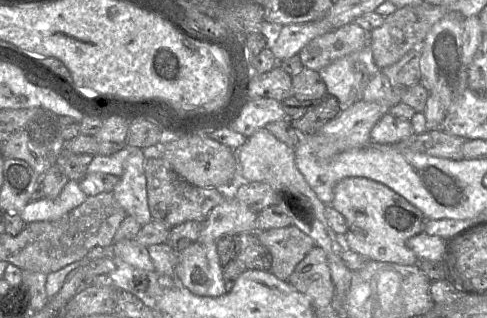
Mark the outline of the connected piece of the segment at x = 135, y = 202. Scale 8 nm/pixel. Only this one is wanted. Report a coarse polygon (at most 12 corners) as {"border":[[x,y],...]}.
{"border":[[142,150],[128,157],[113,190],[127,216],[153,220]]}

